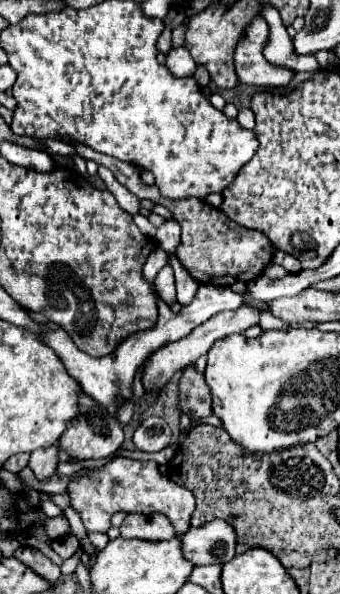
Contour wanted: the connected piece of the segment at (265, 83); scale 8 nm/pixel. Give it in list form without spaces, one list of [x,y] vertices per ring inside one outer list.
[[[263,17],[253,19],[245,33],[247,33],[245,39],[241,39],[235,49],[235,69],[239,81],[263,89],[287,87],[295,77],[295,71],[287,67],[277,67],[263,57],[263,45],[269,33],[265,19]]]

